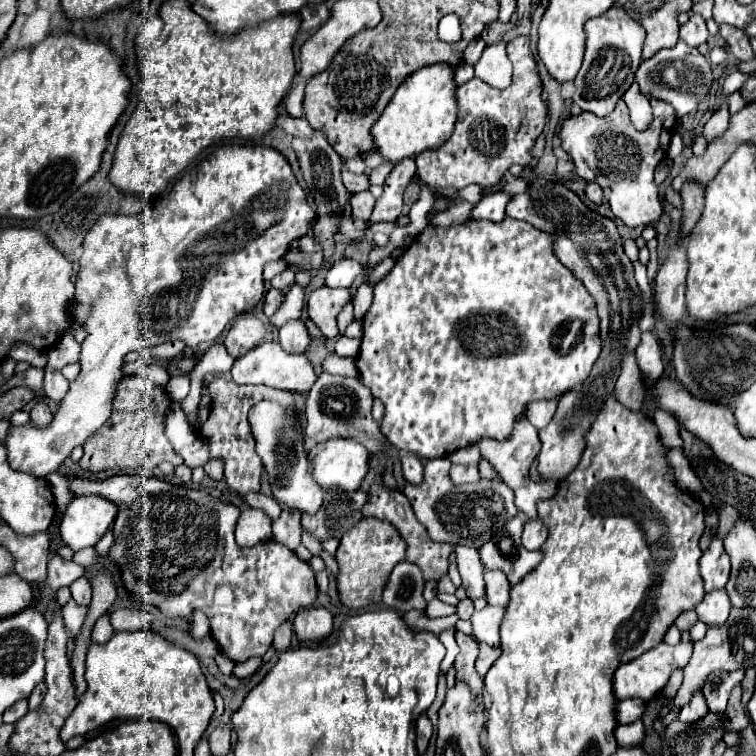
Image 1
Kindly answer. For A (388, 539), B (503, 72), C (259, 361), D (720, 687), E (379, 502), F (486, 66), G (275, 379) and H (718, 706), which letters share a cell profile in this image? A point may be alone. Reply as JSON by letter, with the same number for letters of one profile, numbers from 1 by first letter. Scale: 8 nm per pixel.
{"A":1,"B":2,"C":3,"D":4,"E":5,"F":2,"G":3,"H":4}

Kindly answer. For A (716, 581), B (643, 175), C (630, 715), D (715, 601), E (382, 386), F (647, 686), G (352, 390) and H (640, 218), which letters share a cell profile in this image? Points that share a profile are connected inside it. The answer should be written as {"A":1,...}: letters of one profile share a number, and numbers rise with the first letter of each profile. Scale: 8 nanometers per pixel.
{"A":1,"B":2,"C":3,"D":4,"E":5,"F":6,"G":7,"H":2}

